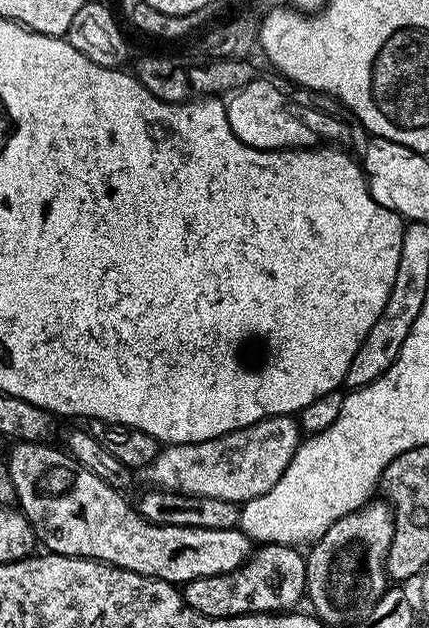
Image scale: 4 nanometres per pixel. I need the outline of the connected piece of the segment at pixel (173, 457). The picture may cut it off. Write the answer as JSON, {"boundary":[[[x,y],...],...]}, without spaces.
{"boundary":[[[270,415],[255,425],[208,439],[202,443],[175,443],[162,446],[161,451],[144,468],[145,479],[154,488],[180,491],[182,495],[215,497],[244,505],[267,493],[291,465],[299,446],[297,422],[292,415]]]}

